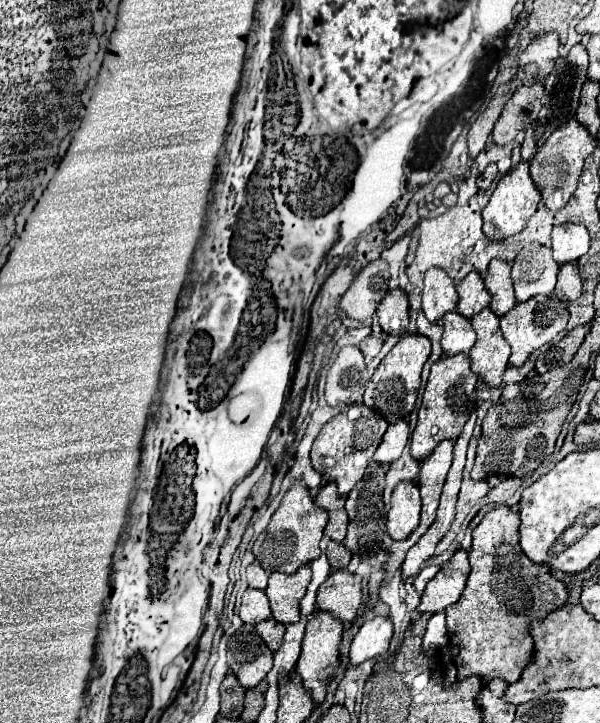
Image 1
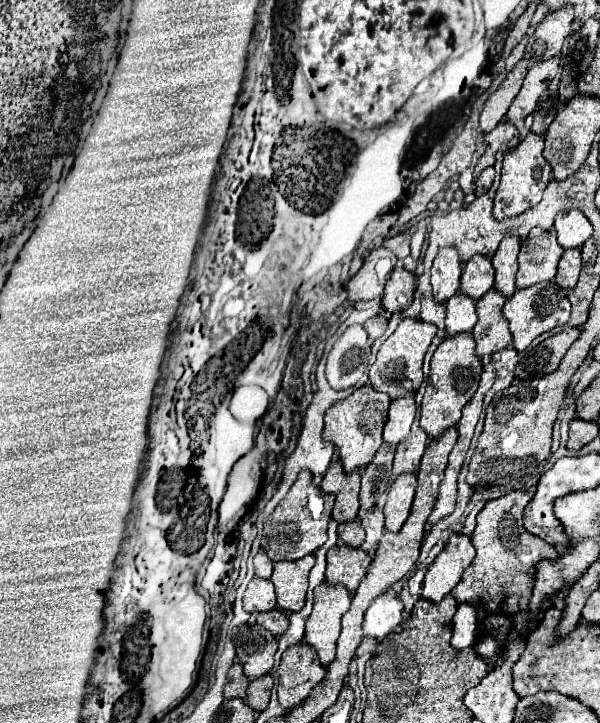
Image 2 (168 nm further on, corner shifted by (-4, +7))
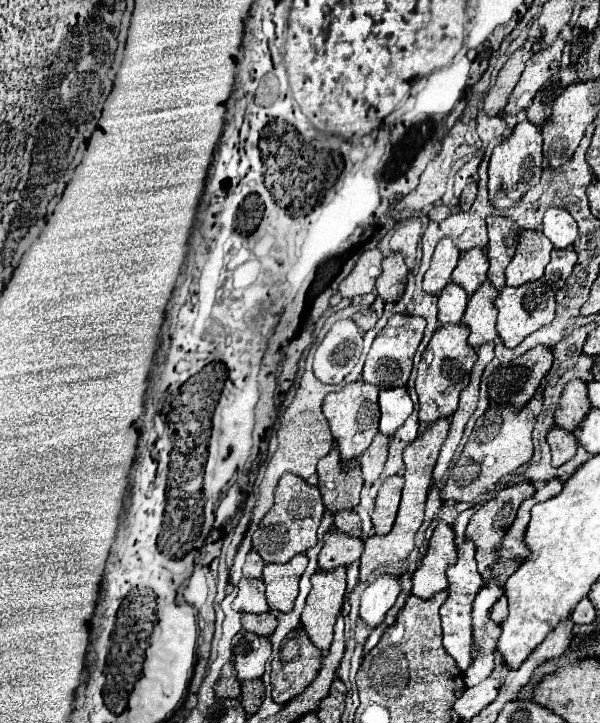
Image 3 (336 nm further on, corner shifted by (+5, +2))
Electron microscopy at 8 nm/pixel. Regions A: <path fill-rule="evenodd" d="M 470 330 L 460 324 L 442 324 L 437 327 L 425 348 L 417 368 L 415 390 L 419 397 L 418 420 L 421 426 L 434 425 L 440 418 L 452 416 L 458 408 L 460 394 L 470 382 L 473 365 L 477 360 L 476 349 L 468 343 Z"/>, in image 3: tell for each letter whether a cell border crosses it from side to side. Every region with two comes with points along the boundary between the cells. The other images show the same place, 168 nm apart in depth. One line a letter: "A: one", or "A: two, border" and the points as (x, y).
A: one

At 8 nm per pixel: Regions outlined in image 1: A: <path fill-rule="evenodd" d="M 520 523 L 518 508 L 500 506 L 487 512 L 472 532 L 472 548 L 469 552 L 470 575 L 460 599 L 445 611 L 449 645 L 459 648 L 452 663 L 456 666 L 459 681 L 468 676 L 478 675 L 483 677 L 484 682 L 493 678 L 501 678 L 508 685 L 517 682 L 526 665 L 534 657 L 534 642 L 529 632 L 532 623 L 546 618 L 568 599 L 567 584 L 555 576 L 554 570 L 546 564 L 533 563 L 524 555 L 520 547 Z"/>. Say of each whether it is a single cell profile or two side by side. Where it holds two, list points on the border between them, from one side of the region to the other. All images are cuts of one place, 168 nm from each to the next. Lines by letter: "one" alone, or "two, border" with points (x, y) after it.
A: one

